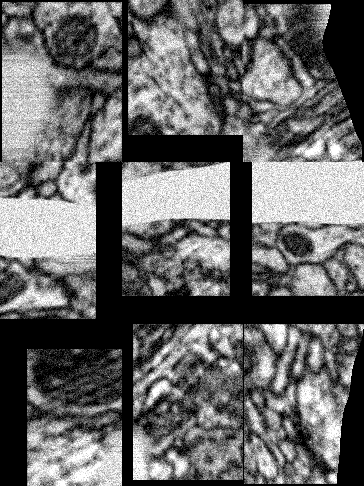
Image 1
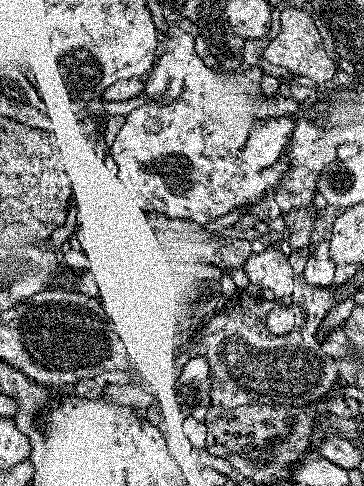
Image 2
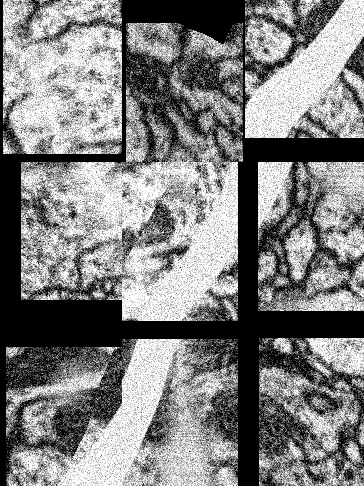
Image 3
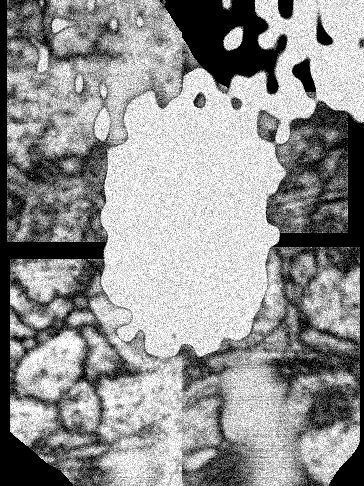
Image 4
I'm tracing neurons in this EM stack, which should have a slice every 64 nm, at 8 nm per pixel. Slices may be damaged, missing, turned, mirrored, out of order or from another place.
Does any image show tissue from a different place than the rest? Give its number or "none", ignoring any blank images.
none

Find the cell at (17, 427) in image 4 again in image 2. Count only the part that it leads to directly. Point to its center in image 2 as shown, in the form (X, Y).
(354, 238)

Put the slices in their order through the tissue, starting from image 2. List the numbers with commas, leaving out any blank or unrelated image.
2, 1, 3, 4

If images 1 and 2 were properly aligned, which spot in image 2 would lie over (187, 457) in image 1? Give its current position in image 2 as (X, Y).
(205, 430)

